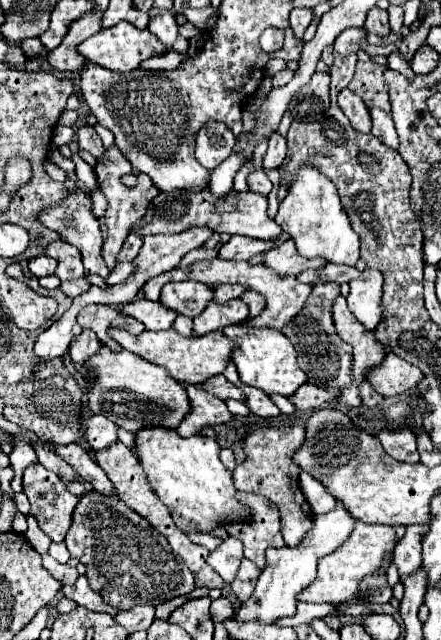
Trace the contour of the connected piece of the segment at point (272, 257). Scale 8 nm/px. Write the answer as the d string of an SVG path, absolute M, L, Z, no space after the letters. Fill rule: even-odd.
M288 239L288 241L280 243L280 245L274 245L272 249L264 251L262 259L264 259L262 263L266 267L270 267L280 277L288 277L288 275L296 277L304 269L324 267L326 265L326 259L306 259L306 257L298 255L296 245L292 243L292 239Z

